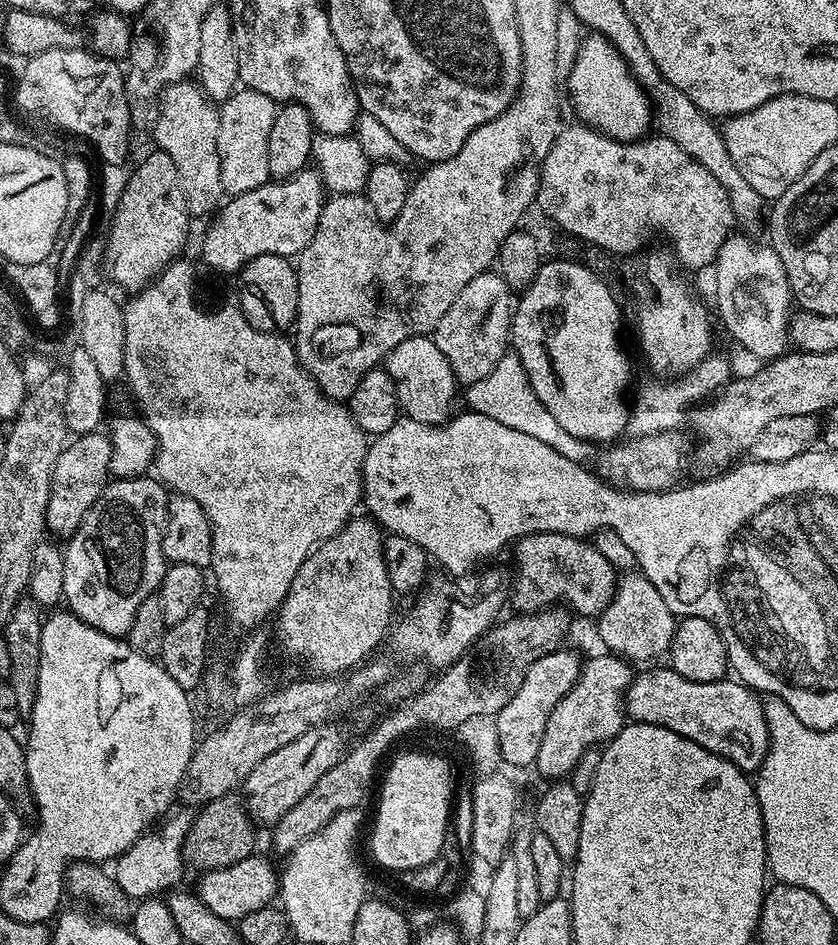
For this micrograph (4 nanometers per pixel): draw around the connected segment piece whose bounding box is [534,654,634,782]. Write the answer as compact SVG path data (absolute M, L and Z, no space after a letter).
M603 654L592 656L580 665L580 673L566 698L554 706L546 731L542 733L542 747L538 750L535 771L545 776L545 781L556 782L567 777L578 766L578 758L586 750L603 746L624 729L626 723L626 693L632 684L633 665L623 656Z

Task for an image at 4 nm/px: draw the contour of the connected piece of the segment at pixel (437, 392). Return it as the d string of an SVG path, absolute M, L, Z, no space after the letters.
M431 335L406 338L388 355L386 370L394 382L401 413L414 422L447 424L453 415L452 403L456 400L458 381L446 354L438 350Z

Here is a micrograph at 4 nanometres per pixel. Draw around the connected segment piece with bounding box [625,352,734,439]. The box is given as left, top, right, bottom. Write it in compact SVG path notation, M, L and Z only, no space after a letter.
M712 352L686 376L665 382L652 376L646 377L647 379L638 386L636 400L633 399L631 403L625 433L631 439L636 439L681 427L683 419L685 421L696 407L719 393L733 376L734 372L729 360L718 352Z

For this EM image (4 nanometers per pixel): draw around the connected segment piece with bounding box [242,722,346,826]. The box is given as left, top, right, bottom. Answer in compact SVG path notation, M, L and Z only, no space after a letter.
M329 722L321 724L318 728L311 728L306 734L294 738L282 750L274 750L274 754L266 754L254 770L244 780L242 785L242 799L249 816L257 825L274 826L291 810L297 802L302 802L314 786L318 786L318 778L326 774L326 770L334 767L346 751L344 732L339 728L339 723Z

